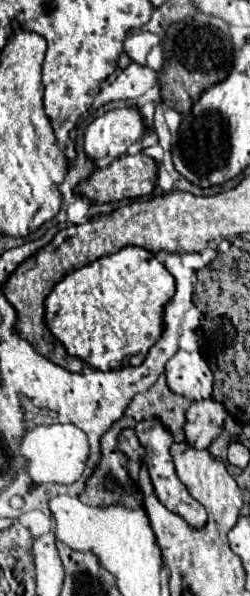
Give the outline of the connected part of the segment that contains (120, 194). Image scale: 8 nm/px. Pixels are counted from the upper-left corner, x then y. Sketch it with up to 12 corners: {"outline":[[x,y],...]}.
{"outline":[[122,155],[74,189],[94,203],[146,197],[158,165]]}

